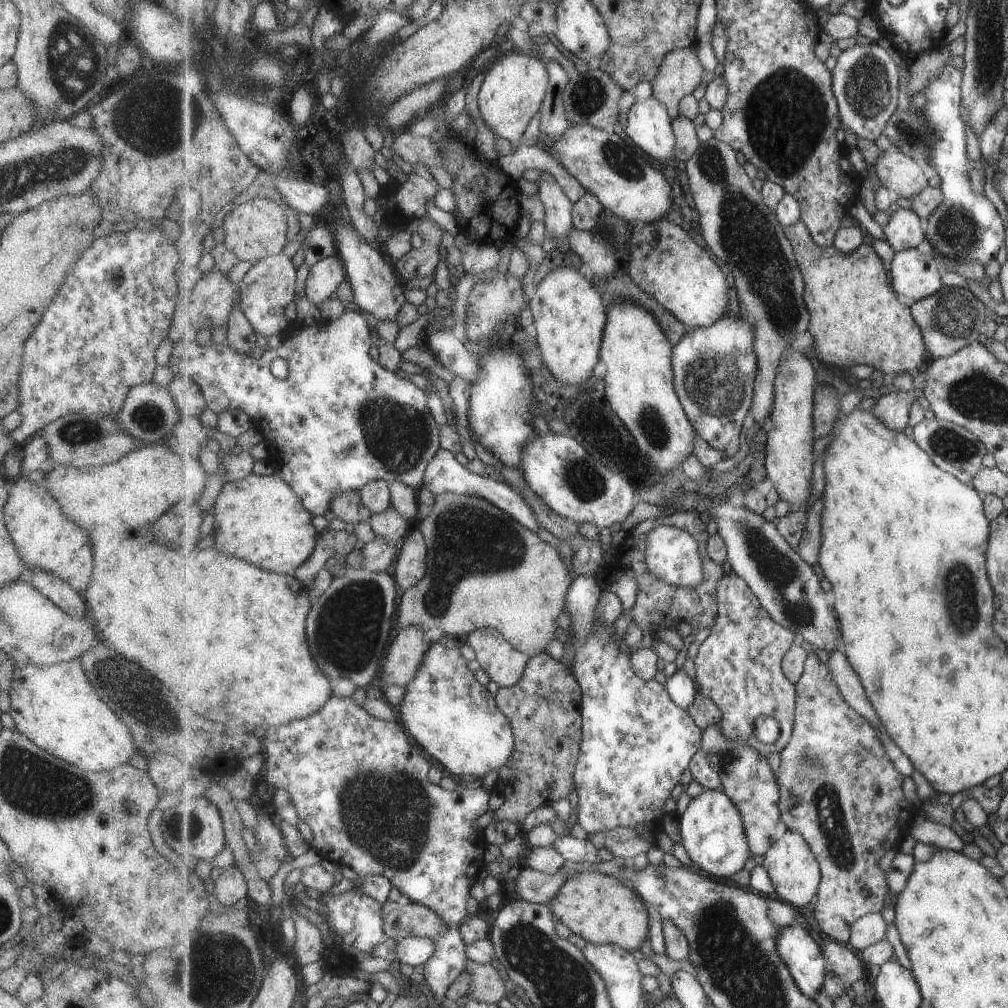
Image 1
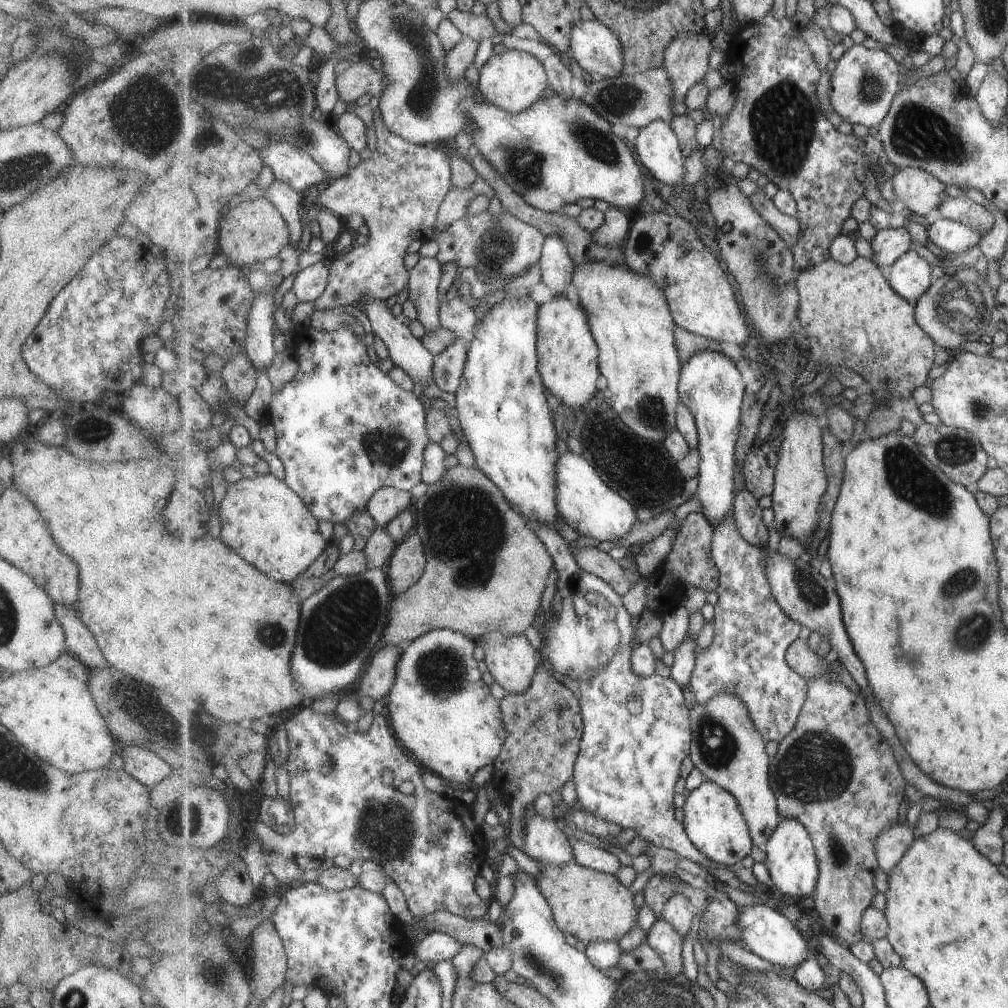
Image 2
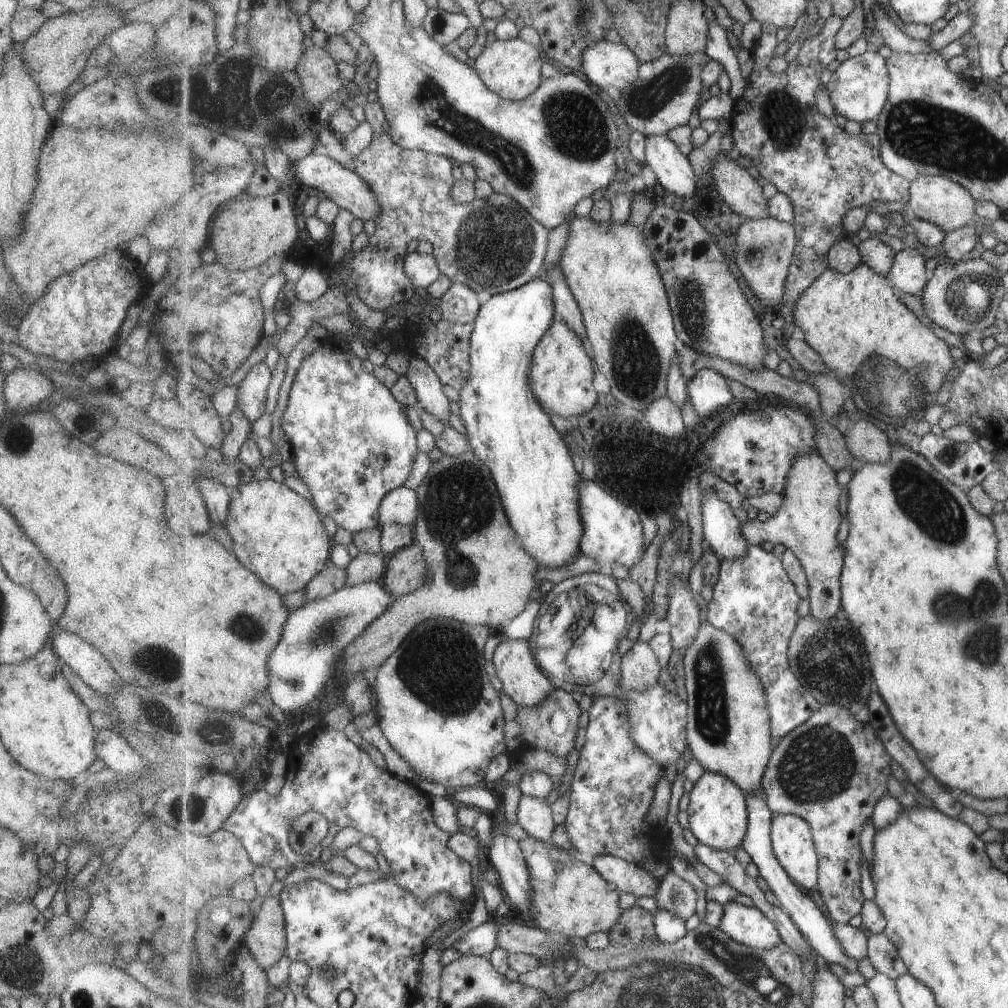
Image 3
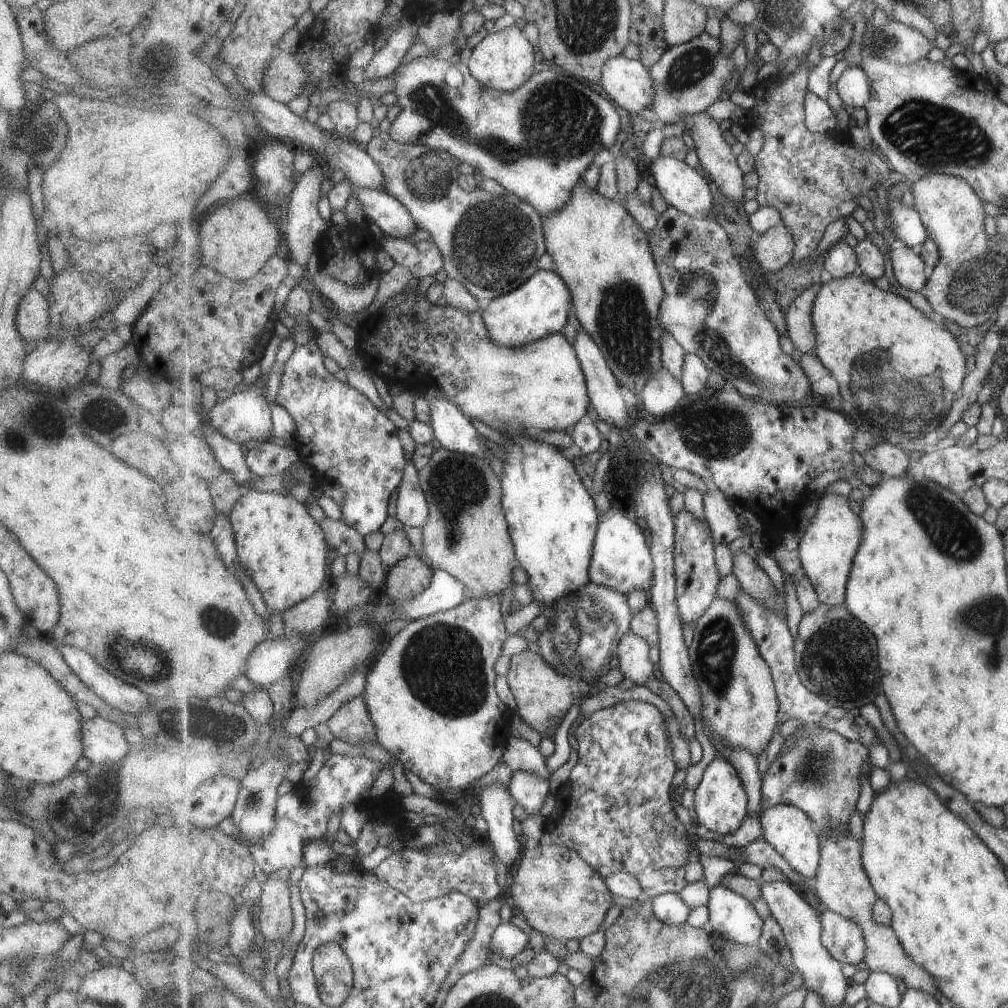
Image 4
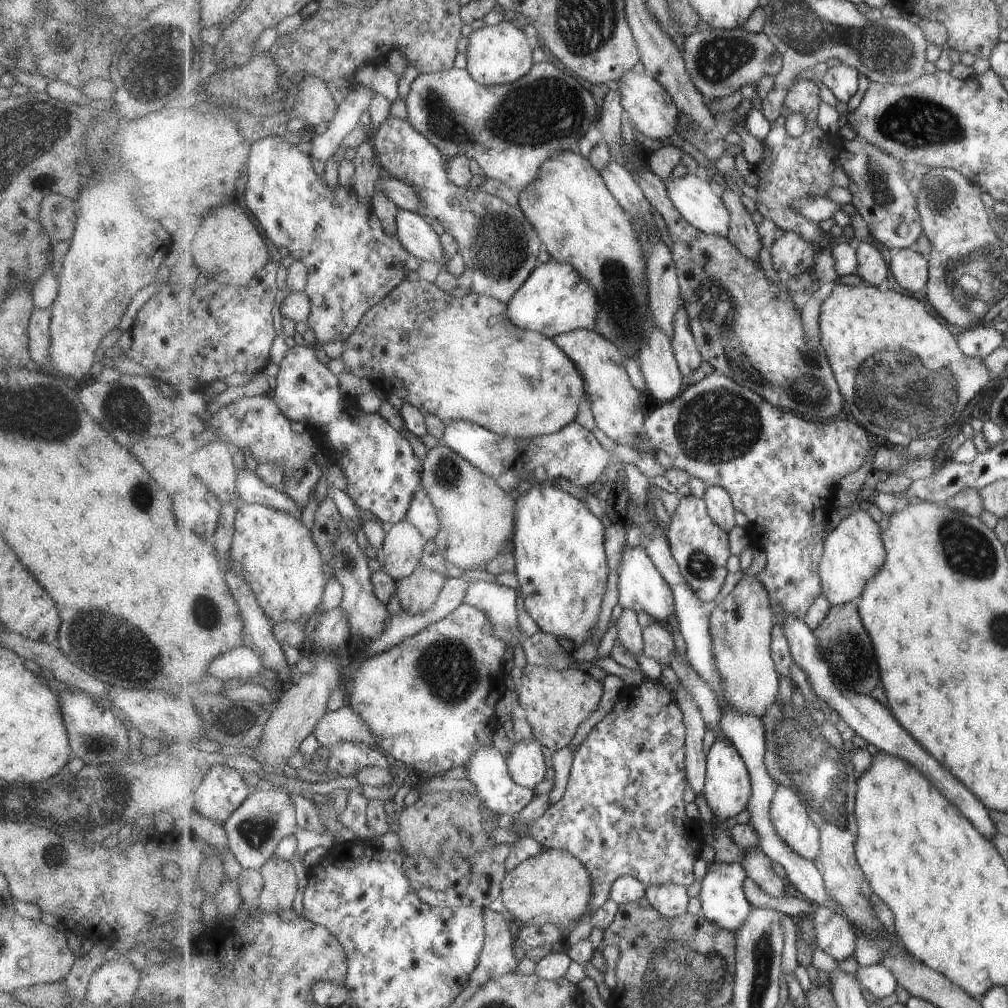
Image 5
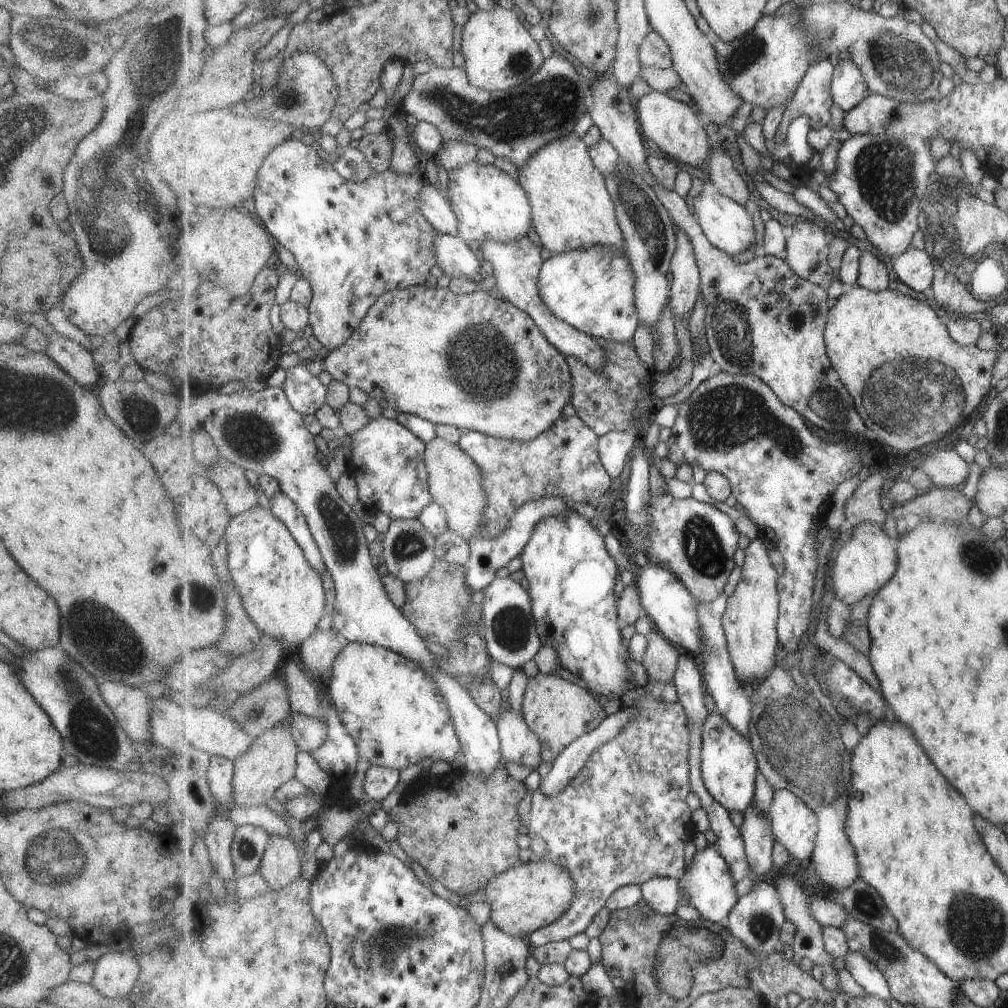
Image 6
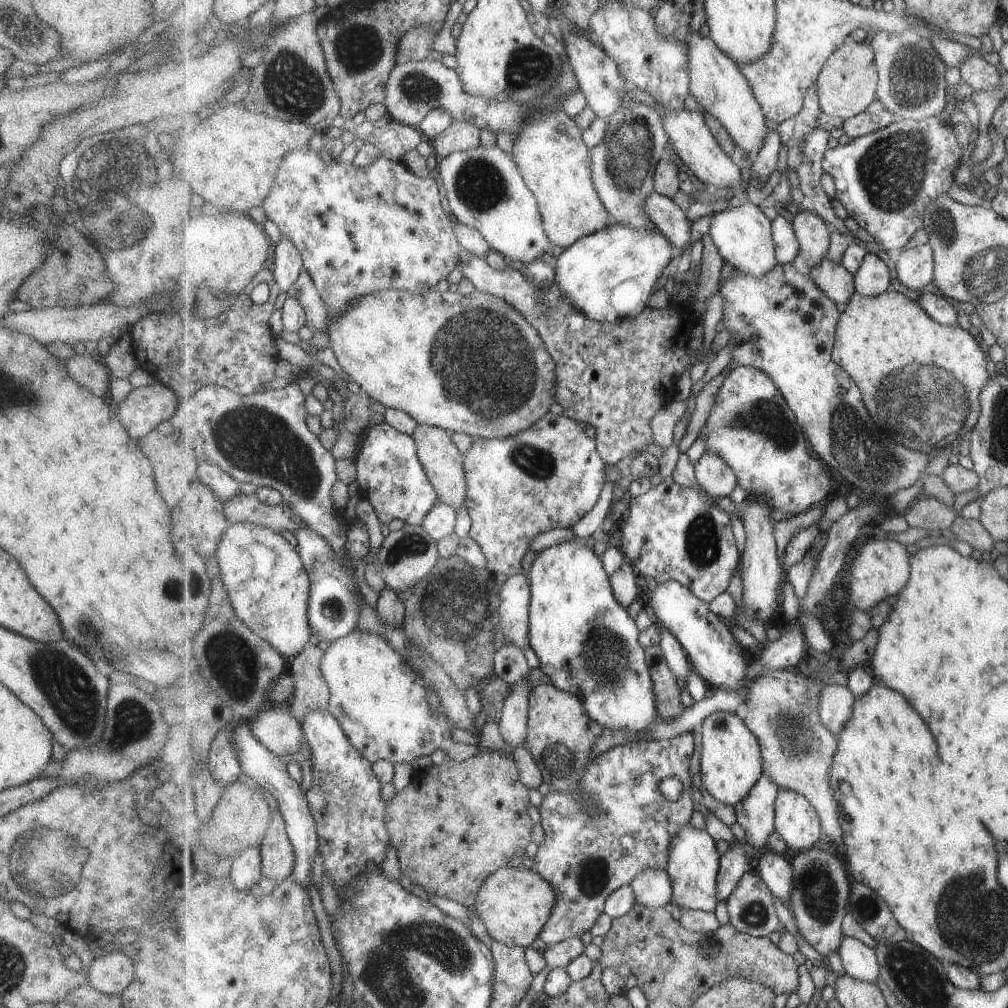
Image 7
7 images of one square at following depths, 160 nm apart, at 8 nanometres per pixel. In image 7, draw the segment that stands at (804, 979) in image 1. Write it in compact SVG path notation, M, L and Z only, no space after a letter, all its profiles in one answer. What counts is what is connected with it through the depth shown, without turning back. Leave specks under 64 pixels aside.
M689 821L670 842L667 865L673 883L670 905L678 905L681 910L714 911L718 903L717 881L722 859L717 850L717 841L709 836L706 829L695 828Z

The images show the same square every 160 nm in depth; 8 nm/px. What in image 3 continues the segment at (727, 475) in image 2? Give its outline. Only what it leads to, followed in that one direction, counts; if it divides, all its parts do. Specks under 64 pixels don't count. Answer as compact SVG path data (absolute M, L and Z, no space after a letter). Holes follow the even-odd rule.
M701 369L689 382L688 382L688 398L695 408L697 415L701 420L707 416L713 416L719 408L731 404L735 392L729 386L728 378L715 369ZM710 491L702 492L702 528L706 544L713 548L721 560L742 559L748 555L750 543L735 518L732 506Z

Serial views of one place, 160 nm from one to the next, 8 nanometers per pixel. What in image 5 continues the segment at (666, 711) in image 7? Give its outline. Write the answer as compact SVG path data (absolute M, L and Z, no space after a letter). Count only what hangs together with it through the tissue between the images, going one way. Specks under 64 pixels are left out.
M655 620L651 625L644 628L644 654L651 658L660 660L663 667L672 663L668 657L677 652L675 638L669 626L661 621Z

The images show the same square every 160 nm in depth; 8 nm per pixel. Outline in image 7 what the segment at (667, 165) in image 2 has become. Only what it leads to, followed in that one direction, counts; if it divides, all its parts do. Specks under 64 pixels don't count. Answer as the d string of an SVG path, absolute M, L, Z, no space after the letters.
M747 201L743 206L715 214L709 232L725 262L741 273L763 279L780 264L776 260L772 221L753 202Z

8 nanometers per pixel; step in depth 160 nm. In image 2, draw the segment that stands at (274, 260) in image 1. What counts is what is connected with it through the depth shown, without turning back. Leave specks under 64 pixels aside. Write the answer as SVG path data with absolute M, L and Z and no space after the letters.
M275 287L269 293L257 293L248 324L247 356L259 371L266 371L277 356L273 348L275 330Z

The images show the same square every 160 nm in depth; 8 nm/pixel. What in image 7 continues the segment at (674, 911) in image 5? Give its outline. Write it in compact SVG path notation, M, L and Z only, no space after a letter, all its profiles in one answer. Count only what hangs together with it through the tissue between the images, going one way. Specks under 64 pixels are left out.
M646 868L631 882L636 902L649 908L670 906L673 883L667 869Z

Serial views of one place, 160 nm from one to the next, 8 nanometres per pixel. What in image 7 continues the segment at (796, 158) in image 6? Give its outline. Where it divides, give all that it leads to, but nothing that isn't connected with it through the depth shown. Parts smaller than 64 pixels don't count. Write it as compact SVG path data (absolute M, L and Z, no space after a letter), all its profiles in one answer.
M937 116L921 121L898 118L889 126L857 137L844 146L823 149L822 158L825 173L831 173L835 179L837 199L859 226L875 238L875 246L886 252L893 248L905 249L912 236L917 231L925 229L929 206L936 202L937 196L946 194L955 182L955 172L961 164L963 150L957 142L957 134L953 132L953 127L950 124L943 124Z

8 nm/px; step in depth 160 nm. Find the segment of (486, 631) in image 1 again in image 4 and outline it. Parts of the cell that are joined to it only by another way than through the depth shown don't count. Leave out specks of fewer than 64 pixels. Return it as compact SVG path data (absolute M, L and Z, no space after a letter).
M530 651L520 652L511 657L507 682L517 702L516 715L535 728L541 736L547 736L551 740L553 740L555 730L567 716L567 712L589 697L589 692L593 690L591 686L596 685L586 681L582 682L581 677L572 679L559 674L553 666L549 666L543 660L541 654Z

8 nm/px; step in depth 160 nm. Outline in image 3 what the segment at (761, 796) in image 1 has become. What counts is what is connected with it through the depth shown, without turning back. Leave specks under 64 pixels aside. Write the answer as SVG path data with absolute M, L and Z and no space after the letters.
M708 620L703 622L698 634L697 640L691 645L691 648L686 652L684 658L685 666L685 685L687 688L687 702L688 702L688 746L693 752L693 757L700 762L705 770L715 771L716 773L724 774L730 779L733 779L745 792L764 791L762 788L762 780L765 771L768 770L769 761L772 758L773 742L771 742L772 724L770 723L770 706L768 703L768 692L766 691L764 682L761 680L760 674L752 667L744 646L725 629L717 628Z

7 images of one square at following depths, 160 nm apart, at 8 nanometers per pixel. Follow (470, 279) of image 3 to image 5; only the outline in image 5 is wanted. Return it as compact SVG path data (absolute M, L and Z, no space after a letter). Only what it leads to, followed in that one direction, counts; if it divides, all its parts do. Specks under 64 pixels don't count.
M390 116L382 126L370 137L376 150L380 166L391 176L407 181L407 184L417 187L424 196L426 210L423 216L437 218L443 223L443 228L458 240L459 250L465 267L471 267L474 272L473 292L489 295L503 301L506 305L528 281L532 272L541 264L539 254L546 250L545 243L535 230L533 223L527 218L524 210L518 205L512 206L505 200L482 191L481 188L464 190L458 187L448 175L449 159L429 140L419 132L409 119Z

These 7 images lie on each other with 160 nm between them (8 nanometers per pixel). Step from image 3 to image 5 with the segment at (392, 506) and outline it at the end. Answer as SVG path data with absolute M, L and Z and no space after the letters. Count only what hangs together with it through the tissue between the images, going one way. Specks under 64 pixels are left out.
M423 482L415 493L405 520L414 524L421 536L426 539L434 539L440 531L440 518L437 509L427 494Z

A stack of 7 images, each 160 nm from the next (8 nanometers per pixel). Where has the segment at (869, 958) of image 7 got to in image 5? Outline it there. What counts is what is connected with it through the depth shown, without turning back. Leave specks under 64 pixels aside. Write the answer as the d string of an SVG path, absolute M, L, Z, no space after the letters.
M883 963L866 967L859 966L855 975L862 986L879 999L893 994L897 990L897 985L899 985L892 970Z

